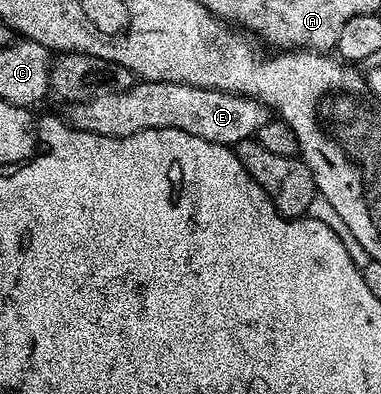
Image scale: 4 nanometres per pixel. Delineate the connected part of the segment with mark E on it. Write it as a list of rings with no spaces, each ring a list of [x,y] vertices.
[[[138,81],[127,91],[107,89],[83,103],[71,103],[65,110],[64,118],[71,127],[104,137],[119,139],[128,137],[132,133],[140,133],[144,129],[180,129],[184,133],[192,133],[192,137],[204,137],[204,141],[212,141],[225,147],[234,147],[240,141],[255,138],[260,125],[264,125],[272,117],[271,112],[260,100],[252,99],[249,95],[237,95],[231,91],[213,91],[172,81]]]

